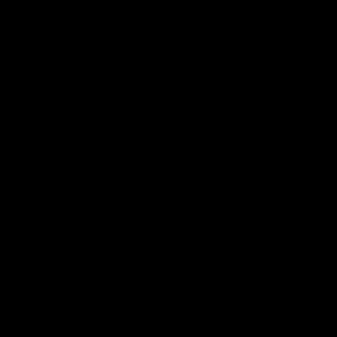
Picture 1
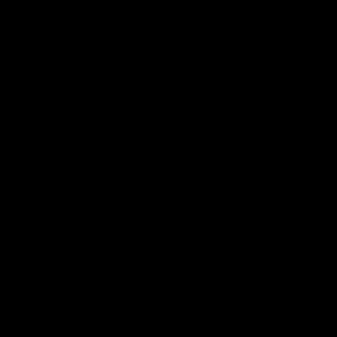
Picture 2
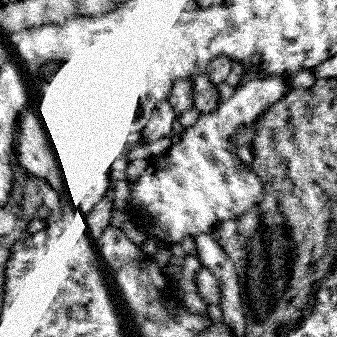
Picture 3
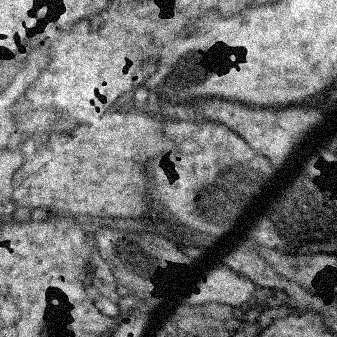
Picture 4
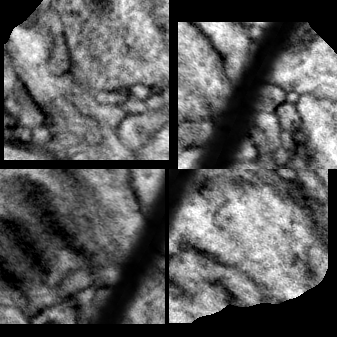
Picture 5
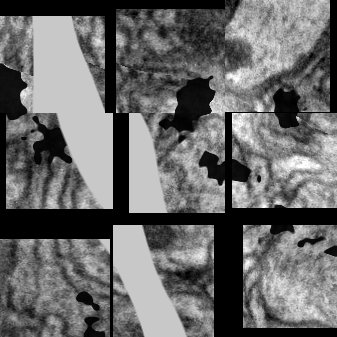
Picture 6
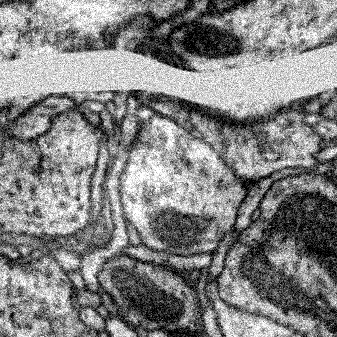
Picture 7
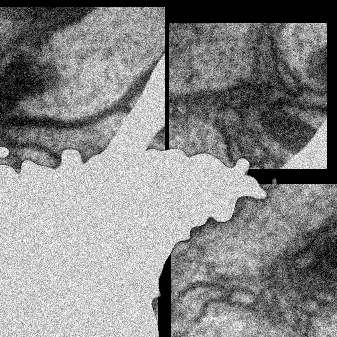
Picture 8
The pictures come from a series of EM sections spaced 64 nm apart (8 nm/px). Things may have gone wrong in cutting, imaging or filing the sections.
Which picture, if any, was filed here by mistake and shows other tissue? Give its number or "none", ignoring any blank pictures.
3

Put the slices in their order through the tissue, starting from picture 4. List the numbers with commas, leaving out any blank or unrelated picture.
4, 8, 7, 5, 6

